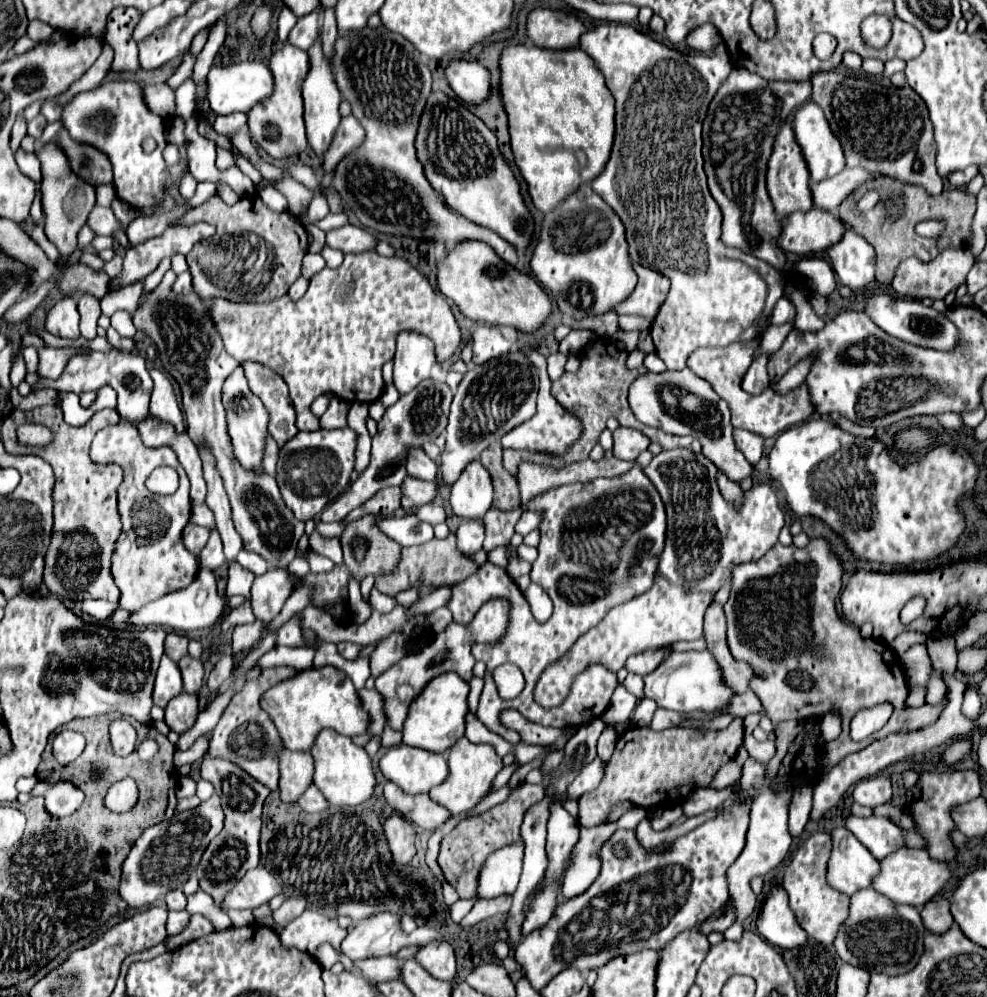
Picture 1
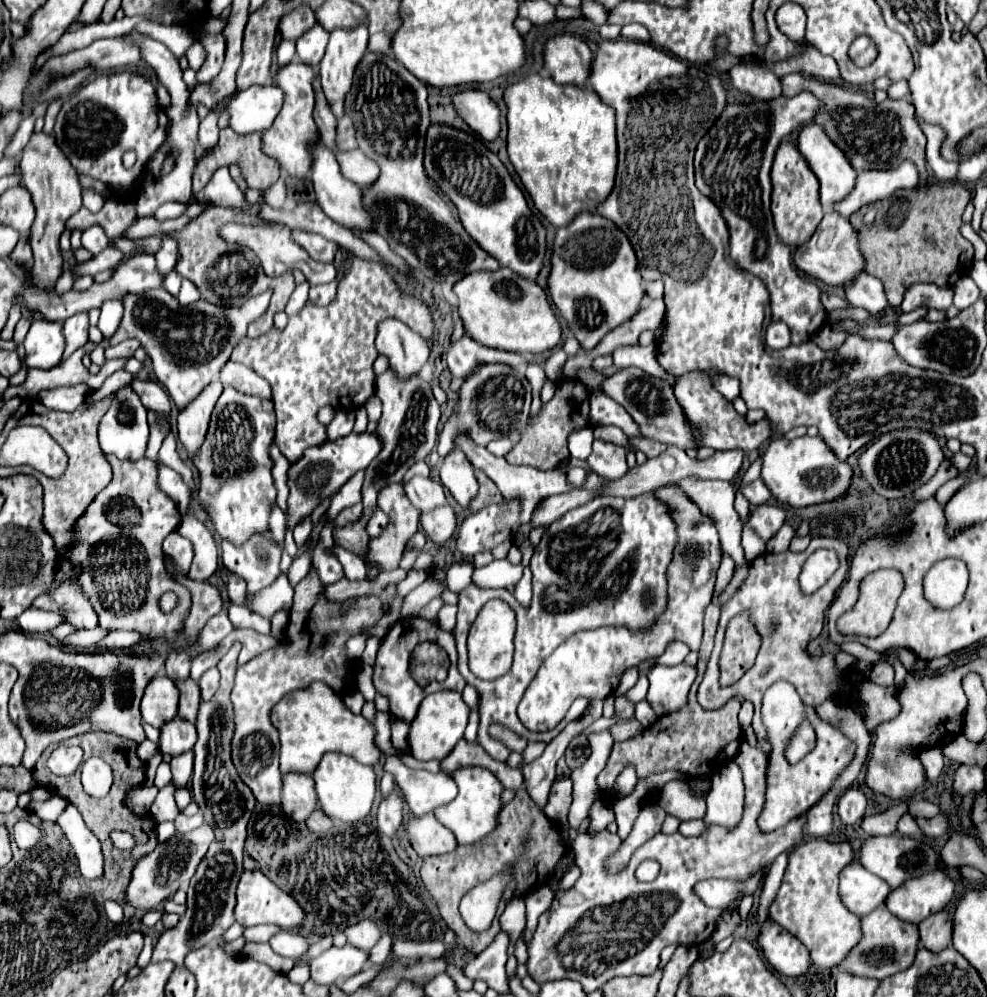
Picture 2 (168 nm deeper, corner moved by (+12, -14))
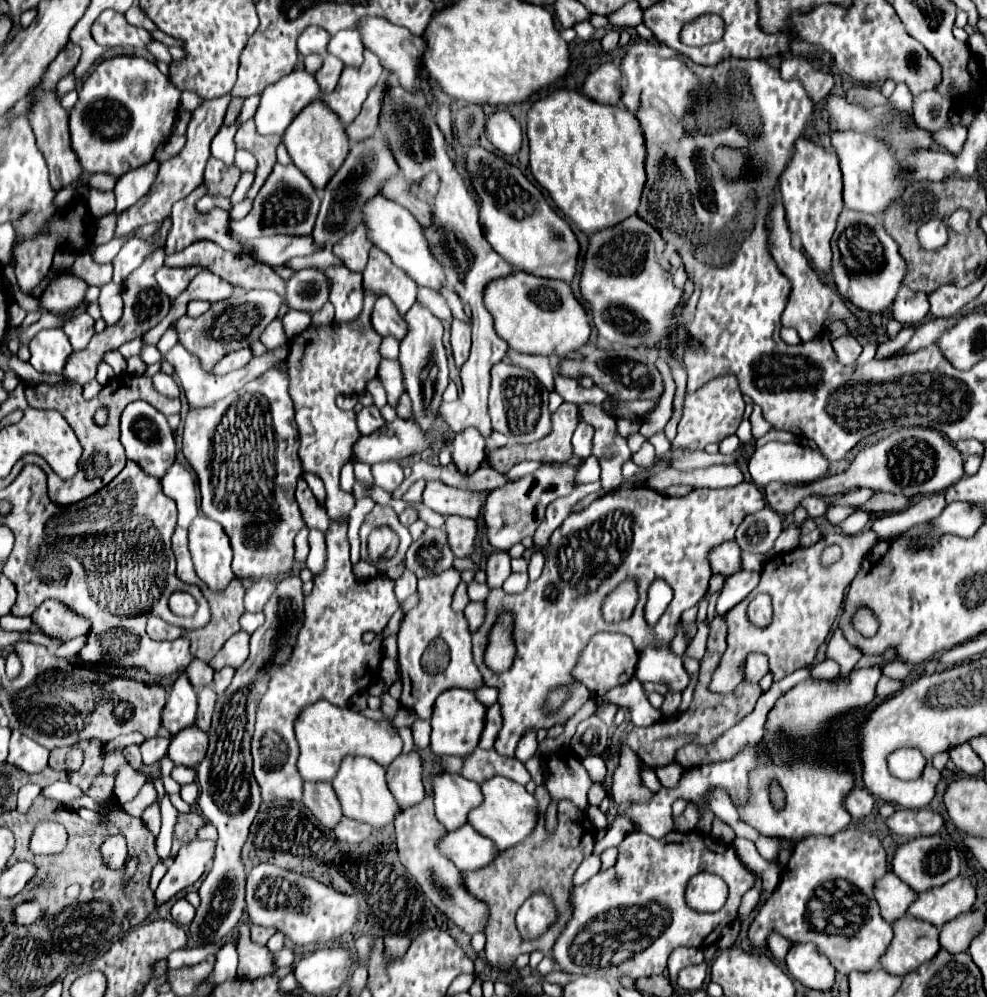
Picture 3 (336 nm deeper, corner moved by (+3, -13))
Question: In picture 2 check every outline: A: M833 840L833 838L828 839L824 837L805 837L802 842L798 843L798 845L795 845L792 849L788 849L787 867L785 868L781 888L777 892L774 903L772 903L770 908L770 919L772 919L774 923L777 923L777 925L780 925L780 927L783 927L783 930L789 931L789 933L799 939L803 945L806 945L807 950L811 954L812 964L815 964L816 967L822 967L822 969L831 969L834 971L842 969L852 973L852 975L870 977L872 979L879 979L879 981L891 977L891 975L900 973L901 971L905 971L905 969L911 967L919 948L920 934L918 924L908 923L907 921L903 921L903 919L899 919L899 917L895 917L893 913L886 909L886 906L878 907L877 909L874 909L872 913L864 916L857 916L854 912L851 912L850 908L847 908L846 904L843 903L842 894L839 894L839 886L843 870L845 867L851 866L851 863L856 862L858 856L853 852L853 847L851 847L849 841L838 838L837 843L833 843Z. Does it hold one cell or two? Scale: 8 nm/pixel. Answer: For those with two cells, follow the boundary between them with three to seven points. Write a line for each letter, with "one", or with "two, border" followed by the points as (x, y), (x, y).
A: two, border (860, 916), (862, 935), (839, 966), (840, 968)

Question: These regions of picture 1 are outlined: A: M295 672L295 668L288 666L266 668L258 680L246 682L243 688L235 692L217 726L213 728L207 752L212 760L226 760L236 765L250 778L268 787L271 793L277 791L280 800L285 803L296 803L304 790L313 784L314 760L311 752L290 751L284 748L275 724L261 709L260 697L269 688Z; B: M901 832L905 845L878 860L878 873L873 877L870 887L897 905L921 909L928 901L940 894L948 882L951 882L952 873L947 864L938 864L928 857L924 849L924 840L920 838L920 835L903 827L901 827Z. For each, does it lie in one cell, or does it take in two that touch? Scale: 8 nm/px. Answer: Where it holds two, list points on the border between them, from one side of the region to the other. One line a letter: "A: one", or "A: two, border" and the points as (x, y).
A: two, border (283, 747), (277, 756), (277, 790)
B: one

